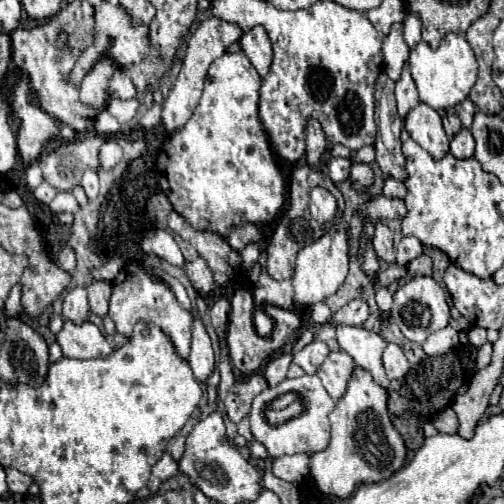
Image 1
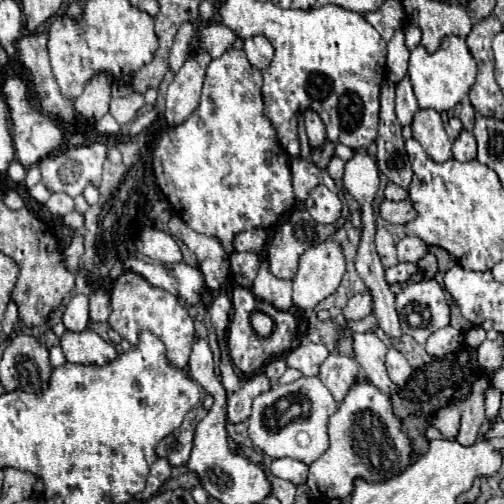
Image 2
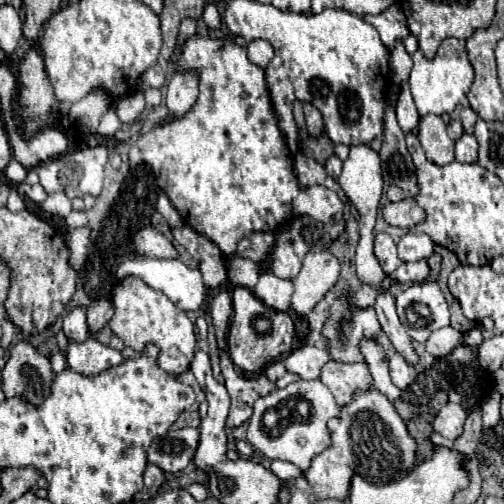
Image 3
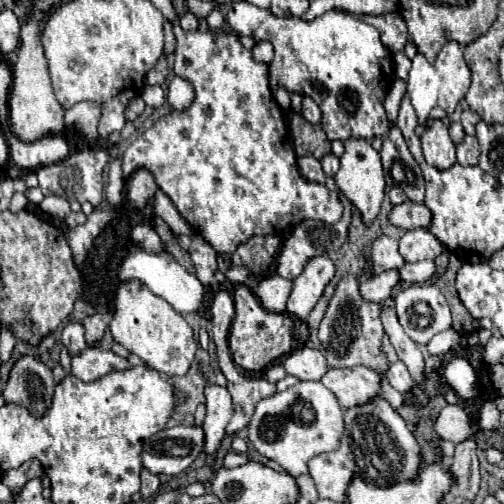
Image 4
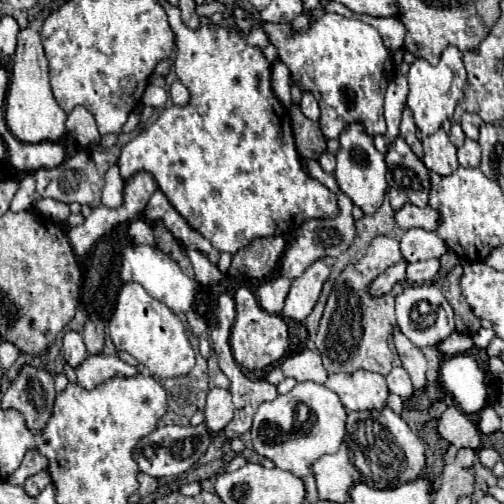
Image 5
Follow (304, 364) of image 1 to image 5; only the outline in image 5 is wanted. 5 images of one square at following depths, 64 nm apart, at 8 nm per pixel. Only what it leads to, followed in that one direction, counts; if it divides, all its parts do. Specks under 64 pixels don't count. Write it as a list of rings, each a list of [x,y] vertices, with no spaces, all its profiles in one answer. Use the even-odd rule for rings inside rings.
[[[302,350],[298,354],[292,354],[284,360],[282,364],[282,370],[286,376],[292,376],[296,378],[298,382],[306,382],[306,380],[312,380],[312,382],[318,382],[318,384],[324,384],[328,372],[322,364],[322,358],[316,350]]]

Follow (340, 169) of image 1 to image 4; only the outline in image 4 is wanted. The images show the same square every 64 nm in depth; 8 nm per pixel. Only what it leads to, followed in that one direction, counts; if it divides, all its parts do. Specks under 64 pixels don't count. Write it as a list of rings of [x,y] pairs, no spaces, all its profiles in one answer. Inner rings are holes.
[[[328,154],[322,160],[322,168],[324,168],[324,174],[326,176],[334,176],[338,172],[338,168],[340,168],[340,160],[334,154]]]

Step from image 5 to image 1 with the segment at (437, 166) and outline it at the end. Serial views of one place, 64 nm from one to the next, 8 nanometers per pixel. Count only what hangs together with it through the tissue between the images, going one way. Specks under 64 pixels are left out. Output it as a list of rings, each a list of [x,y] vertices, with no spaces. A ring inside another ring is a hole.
[[[420,102],[412,108],[404,118],[404,128],[408,130],[410,138],[414,138],[434,160],[442,158],[448,152],[448,136],[442,128],[440,114],[428,104]]]

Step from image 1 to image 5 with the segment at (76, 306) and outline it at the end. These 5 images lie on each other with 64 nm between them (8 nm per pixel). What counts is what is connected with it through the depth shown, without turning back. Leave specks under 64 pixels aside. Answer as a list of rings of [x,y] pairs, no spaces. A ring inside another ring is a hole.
[[[68,330],[68,332],[64,334],[62,348],[64,348],[64,358],[66,358],[66,362],[68,362],[72,368],[76,368],[76,364],[80,364],[80,360],[84,360],[84,356],[86,356],[86,346],[84,346],[82,334],[76,332],[76,330]]]

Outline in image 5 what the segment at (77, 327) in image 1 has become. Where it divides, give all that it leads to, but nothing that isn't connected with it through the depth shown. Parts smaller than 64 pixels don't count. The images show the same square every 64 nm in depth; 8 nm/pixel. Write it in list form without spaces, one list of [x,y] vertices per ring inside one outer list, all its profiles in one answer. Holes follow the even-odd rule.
[[[90,354],[76,366],[78,384],[84,388],[94,388],[112,376],[134,376],[136,368],[122,362],[118,356],[106,354]]]

